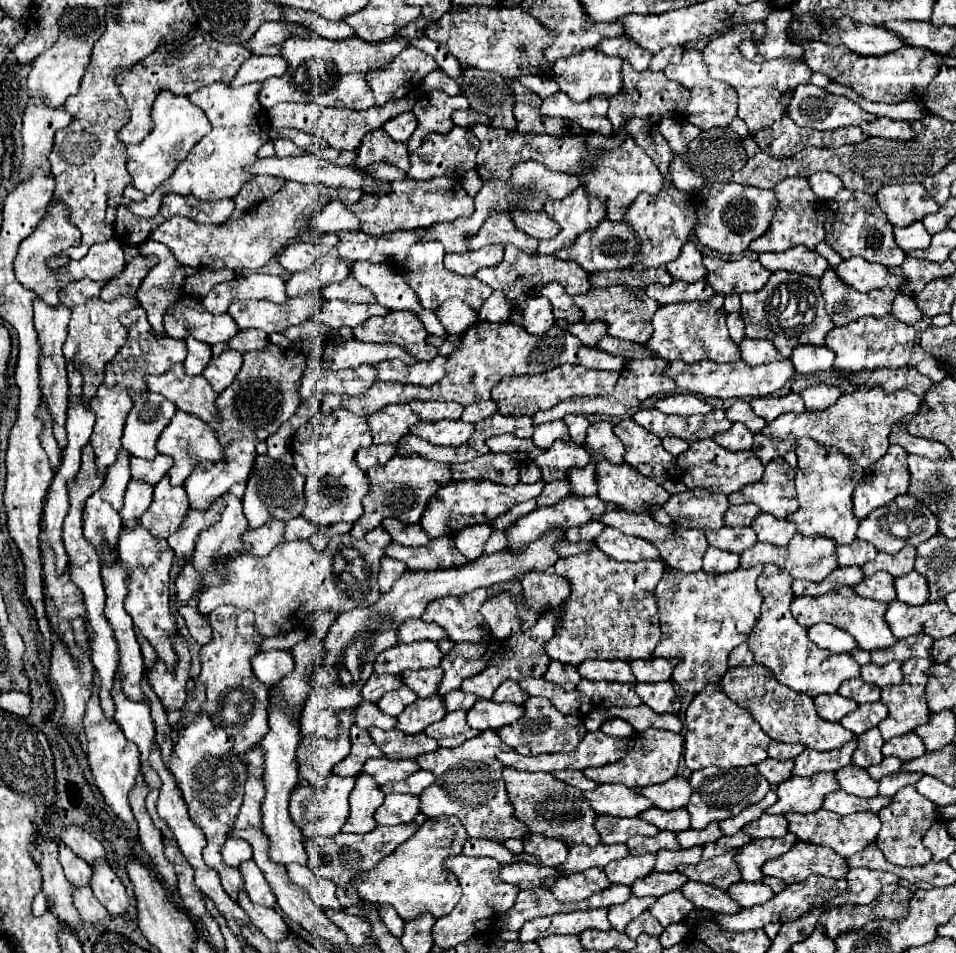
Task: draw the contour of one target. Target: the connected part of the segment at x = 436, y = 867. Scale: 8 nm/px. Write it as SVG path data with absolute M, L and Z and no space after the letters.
M458 817L426 819L406 843L398 845L394 853L390 853L370 871L356 875L352 883L356 885L362 901L388 903L404 921L414 919L422 911L432 911L434 917L444 917L456 907L458 899L462 897L460 883L452 871L446 871L444 861L450 855L460 855L466 839L466 829L458 821Z

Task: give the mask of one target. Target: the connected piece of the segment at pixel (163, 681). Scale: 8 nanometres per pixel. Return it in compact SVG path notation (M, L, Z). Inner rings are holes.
M184 637L176 639L176 651L180 655L180 665L172 673L164 665L154 665L150 669L148 681L156 695L160 697L166 711L182 709L186 703L186 679L188 679L188 667L190 667L190 653Z

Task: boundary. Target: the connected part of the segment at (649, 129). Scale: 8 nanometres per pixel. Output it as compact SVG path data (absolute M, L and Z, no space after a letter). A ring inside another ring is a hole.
M630 119L628 125L626 125L626 133L624 135L632 135L638 141L638 145L654 159L654 163L658 165L660 173L666 175L666 179L670 181L668 165L674 159L674 153L668 147L666 139L660 135L658 125L648 121L648 119Z

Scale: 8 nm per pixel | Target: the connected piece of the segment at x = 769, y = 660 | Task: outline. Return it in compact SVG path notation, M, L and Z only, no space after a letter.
M764 565L762 575L758 577L758 591L764 599L762 615L748 637L748 645L756 655L756 663L770 667L776 679L792 691L804 693L808 697L816 697L822 693L838 693L842 681L860 677L860 665L852 659L852 655L830 653L826 649L816 647L808 639L806 627L798 625L790 613L790 603L794 599L790 585L792 577L786 571L774 565Z

